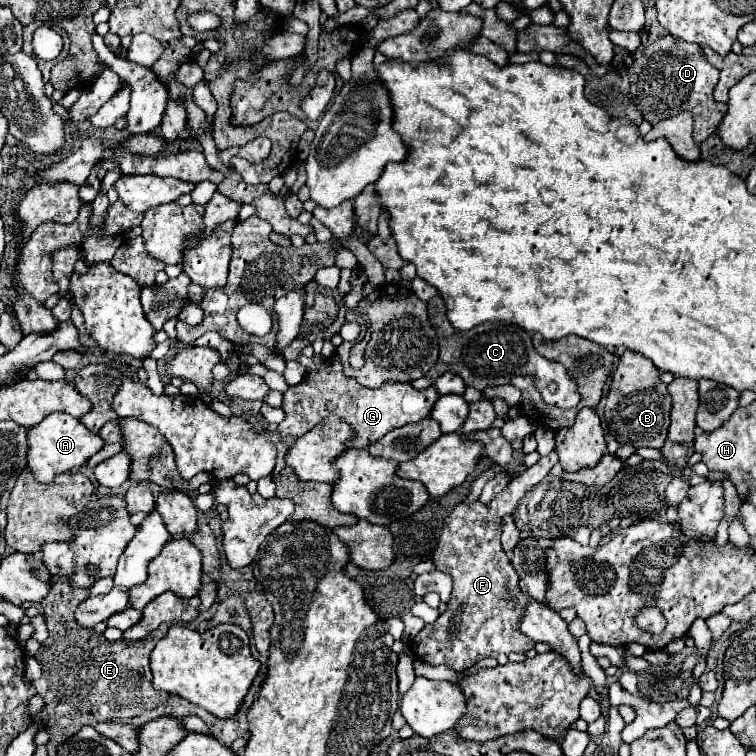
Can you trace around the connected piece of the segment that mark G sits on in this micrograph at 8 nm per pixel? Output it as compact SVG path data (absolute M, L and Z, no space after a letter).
M334 355L312 377L306 377L296 387L288 387L282 403L286 417L278 425L278 433L282 437L286 435L300 437L306 431L310 431L314 425L318 425L326 415L338 415L346 419L354 431L354 437L348 441L348 447L362 449L378 441L380 437L384 437L388 431L396 427L402 427L406 423L416 423L428 417L436 399L438 399L436 389L416 391L410 383L384 383L380 389L368 389L360 385L356 379L348 379L342 371L338 357Z

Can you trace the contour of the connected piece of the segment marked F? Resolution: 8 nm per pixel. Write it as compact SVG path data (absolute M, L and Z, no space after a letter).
M556 451L540 457L536 465L520 473L516 479L492 499L490 505L460 503L448 519L444 519L438 547L432 553L432 561L438 571L448 573L454 581L448 611L438 617L436 623L426 625L414 639L412 651L420 661L430 665L448 665L454 671L464 671L476 665L484 657L498 657L500 653L526 653L534 649L534 641L518 631L518 619L526 603L526 595L520 589L520 579L510 563L510 557L500 545L500 519L512 515L520 499L540 483L548 471L558 463Z

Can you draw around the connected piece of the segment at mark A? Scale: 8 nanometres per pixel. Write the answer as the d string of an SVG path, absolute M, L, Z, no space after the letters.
M52 413L42 423L28 429L28 471L40 483L52 483L54 475L72 467L82 467L102 447L102 439L88 431L76 417L68 413Z

